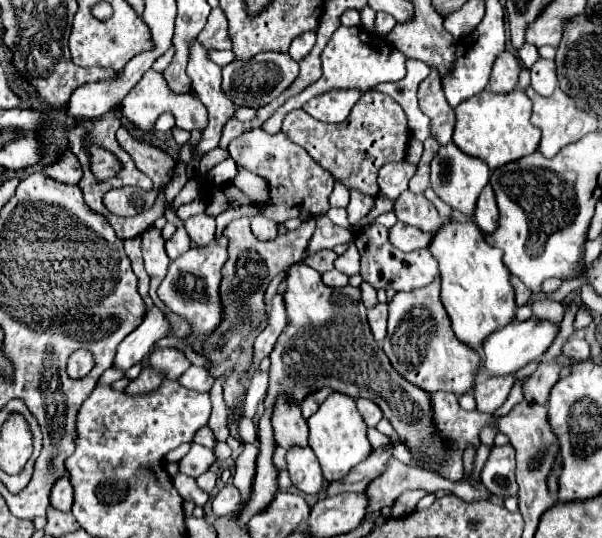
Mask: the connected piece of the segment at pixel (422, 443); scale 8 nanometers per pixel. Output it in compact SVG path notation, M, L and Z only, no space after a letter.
M293 264L287 268L287 278L285 278L285 288L283 288L283 298L285 298L285 308L287 308L287 318L289 324L287 328L279 334L275 348L271 352L271 368L269 368L269 392L265 398L265 414L261 416L259 422L259 440L261 440L261 452L257 458L257 474L253 480L253 494L249 498L249 502L243 506L239 520L247 522L251 516L255 516L257 512L261 512L275 496L277 492L277 468L271 462L273 456L273 448L275 448L275 440L273 440L273 428L271 428L271 408L275 402L275 396L285 392L289 398L293 398L295 402L301 402L307 394L323 388L323 386L331 386L337 392L343 392L351 398L369 398L373 400L381 410L383 416L393 424L395 432L399 438L405 440L405 444L413 450L413 452L425 452L429 456L433 454L441 454L443 446L441 440L437 438L437 432L431 424L431 408L429 408L429 394L417 386L413 386L409 380L401 378L401 374L397 374L397 370L393 370L387 354L383 352L383 348L377 346L371 330L369 330L369 322L367 322L367 310L361 302L361 292L359 288L353 286L343 286L343 288L331 288L325 286L321 280L321 274L313 268L309 268L307 264Z

